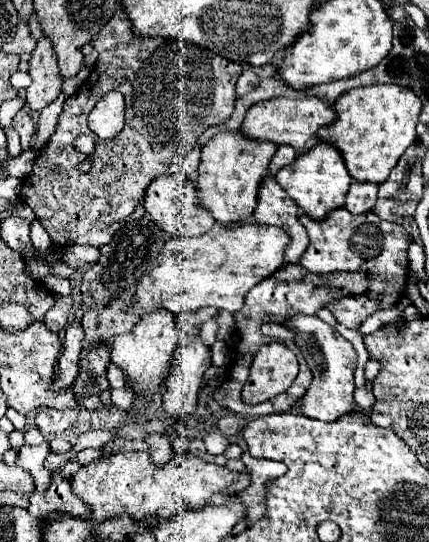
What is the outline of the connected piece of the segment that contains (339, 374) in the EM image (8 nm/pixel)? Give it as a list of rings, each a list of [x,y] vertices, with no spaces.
[[[297,315],[285,323],[291,331],[297,333],[295,343],[301,345],[301,353],[313,373],[313,381],[305,395],[299,399],[299,409],[305,417],[319,419],[319,421],[337,421],[341,415],[355,411],[357,403],[353,399],[355,383],[353,383],[353,371],[357,367],[357,353],[353,345],[343,339],[331,325],[323,323],[321,319],[313,317],[303,317]]]

